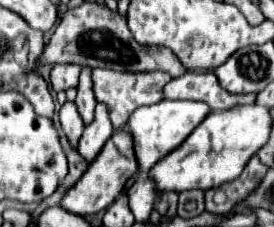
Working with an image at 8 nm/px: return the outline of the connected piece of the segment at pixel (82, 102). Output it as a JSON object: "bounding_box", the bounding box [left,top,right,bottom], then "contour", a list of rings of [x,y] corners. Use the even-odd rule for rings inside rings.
{"bounding_box":[75,67,95,125],"contour":[[[83,67],[81,71],[81,81],[79,81],[79,89],[77,89],[77,99],[75,99],[75,105],[77,105],[77,111],[83,119],[85,125],[89,125],[93,121],[93,115],[95,115],[95,97],[93,97],[93,89],[91,89],[91,67]]]}

